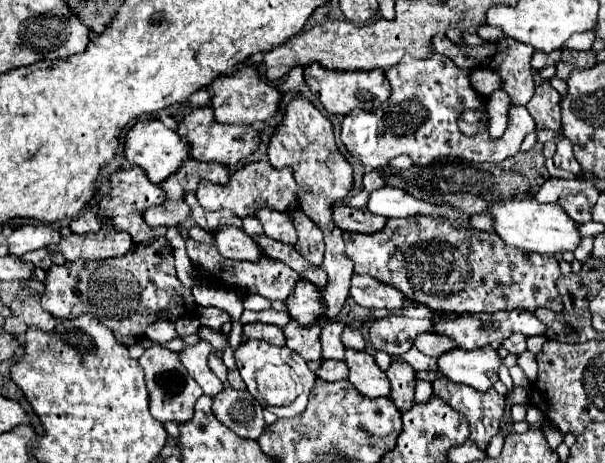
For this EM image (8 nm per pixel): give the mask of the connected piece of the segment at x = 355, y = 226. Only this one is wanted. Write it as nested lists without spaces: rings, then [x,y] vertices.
[[[334,205],[332,207],[332,221],[342,231],[374,233],[376,229],[382,229],[382,225],[386,223],[386,217],[374,217],[372,213],[366,213],[366,209],[352,209],[346,205]]]

